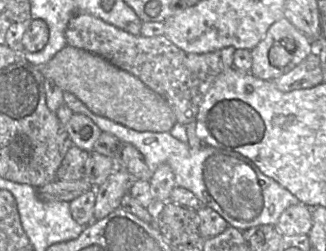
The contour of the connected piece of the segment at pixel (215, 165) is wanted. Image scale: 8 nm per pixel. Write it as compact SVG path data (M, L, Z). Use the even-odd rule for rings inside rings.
M63 92L63 96L64 104L66 104L74 113L84 114L89 117L102 132L114 135L122 142L122 144L131 144L137 148L144 156L145 162L152 172L154 172L160 164L168 164L174 173L176 186L191 191L205 206L211 208L222 216L229 226L234 227L241 232L259 225L276 226L285 209L300 203L292 193L273 179L265 176L251 160L242 155L228 150L216 149L208 145L203 145L200 149L190 148L187 144L188 135L185 125L176 123L170 132L139 132L108 118L94 114L70 92Z

